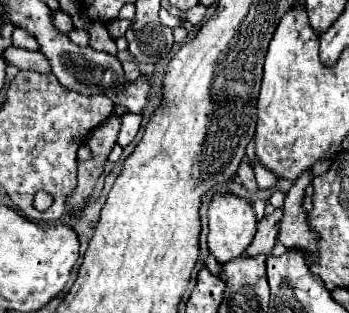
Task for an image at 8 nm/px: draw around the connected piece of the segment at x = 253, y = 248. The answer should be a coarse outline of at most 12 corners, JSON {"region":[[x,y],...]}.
{"region":[[275,209],[259,221],[247,257],[271,255],[283,211]]}

